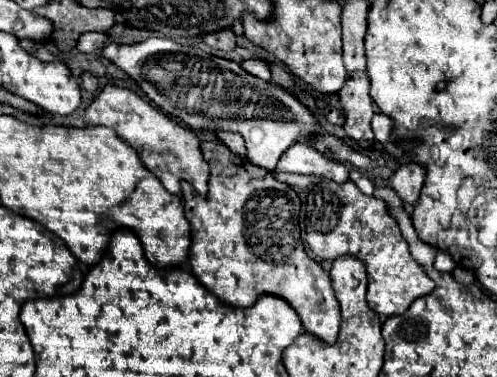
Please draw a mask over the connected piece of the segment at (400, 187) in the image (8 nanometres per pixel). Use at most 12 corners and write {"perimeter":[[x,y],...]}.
{"perimeter":[[403,164],[387,180],[403,204],[415,206],[423,168]]}

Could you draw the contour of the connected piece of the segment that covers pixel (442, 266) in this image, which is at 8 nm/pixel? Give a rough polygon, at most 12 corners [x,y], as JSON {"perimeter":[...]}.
{"perimeter":[[437,252],[435,270],[453,272],[455,262],[449,254]]}

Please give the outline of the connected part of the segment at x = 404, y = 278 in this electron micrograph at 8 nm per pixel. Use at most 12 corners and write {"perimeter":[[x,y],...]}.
{"perimeter":[[351,180],[309,190],[307,246],[365,264],[367,304],[403,314],[435,282],[385,202]]}

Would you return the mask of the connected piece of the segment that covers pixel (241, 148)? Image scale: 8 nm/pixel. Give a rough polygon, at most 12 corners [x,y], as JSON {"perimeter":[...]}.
{"perimeter":[[235,132],[215,136],[239,156],[245,156],[245,142]]}

